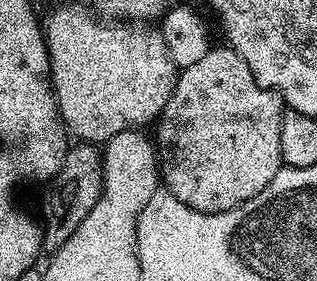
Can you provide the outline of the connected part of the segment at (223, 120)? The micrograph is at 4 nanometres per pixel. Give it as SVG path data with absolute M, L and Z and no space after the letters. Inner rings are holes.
M213 45L194 64L183 67L176 79L164 113L155 123L154 145L163 189L202 214L232 210L246 200L258 196L281 170L280 121L285 105L275 90L259 86L250 68L227 45Z

